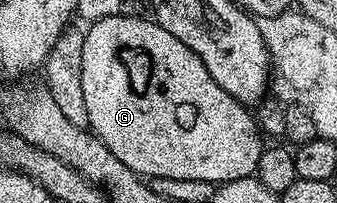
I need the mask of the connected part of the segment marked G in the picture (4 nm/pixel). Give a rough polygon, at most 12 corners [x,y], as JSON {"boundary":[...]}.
{"boundary":[[157,20],[84,34],[89,129],[143,179],[251,177],[251,111]]}

